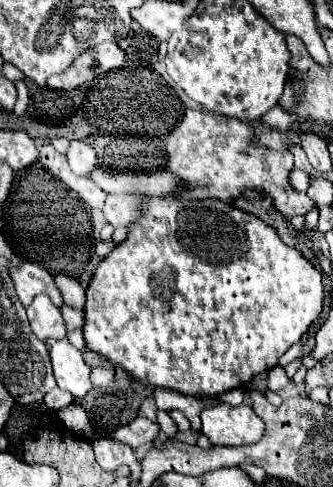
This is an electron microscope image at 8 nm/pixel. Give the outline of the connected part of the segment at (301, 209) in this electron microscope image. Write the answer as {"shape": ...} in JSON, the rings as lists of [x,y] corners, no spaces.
{"shape":[[[185,109],[183,119],[165,139],[165,151],[169,165],[167,169],[185,177],[193,189],[189,193],[179,195],[185,197],[217,197],[221,201],[231,203],[233,197],[239,197],[245,189],[263,189],[263,193],[273,195],[277,209],[287,217],[305,215],[315,203],[305,195],[297,193],[289,185],[289,171],[293,169],[293,155],[285,149],[267,149],[257,143],[253,137],[253,129],[233,117],[213,115],[209,111]]]}

